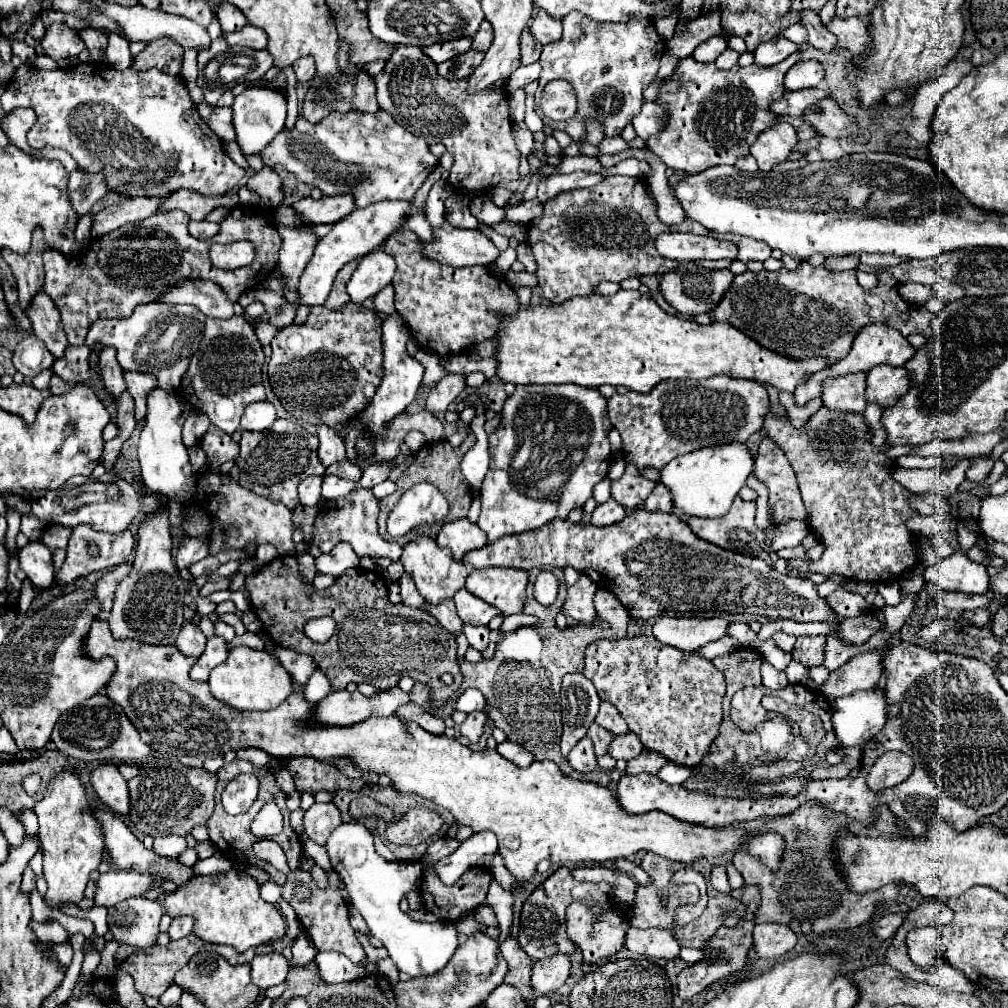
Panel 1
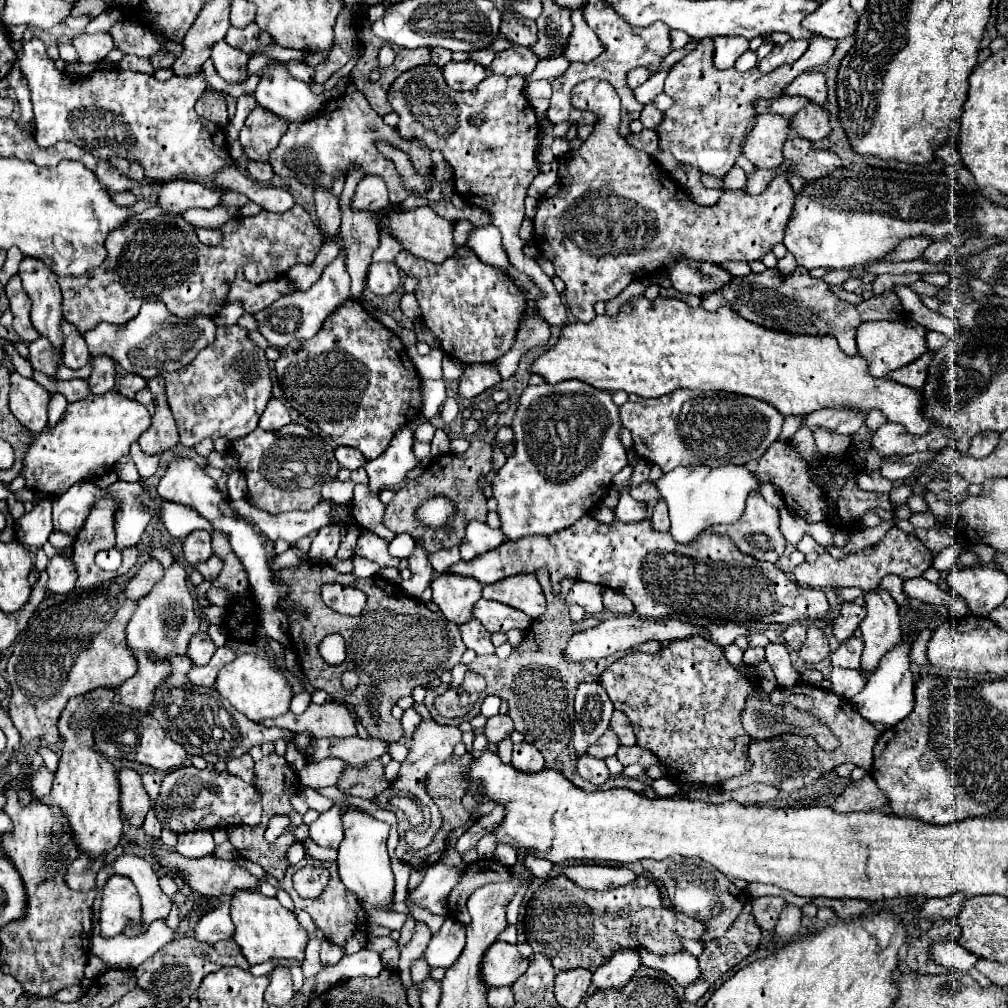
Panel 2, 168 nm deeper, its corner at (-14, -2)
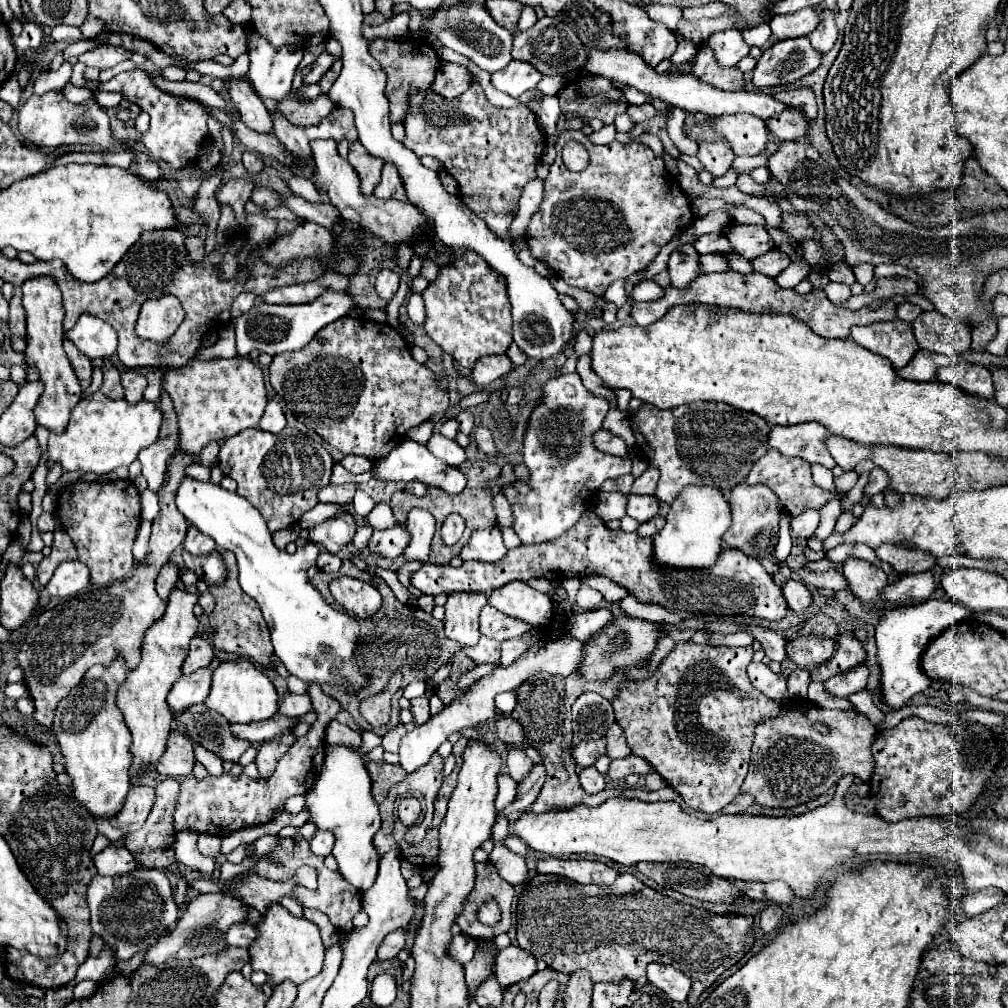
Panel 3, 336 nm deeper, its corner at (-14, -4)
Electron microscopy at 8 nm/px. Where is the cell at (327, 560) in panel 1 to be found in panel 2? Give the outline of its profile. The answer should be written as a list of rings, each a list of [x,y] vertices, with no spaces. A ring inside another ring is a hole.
[[[364,530],[360,534],[356,554],[376,562],[378,566],[394,566],[394,568],[398,568],[398,564],[400,564],[400,558],[394,558],[388,552],[388,542],[384,538],[380,538],[378,534],[370,532],[370,530]]]

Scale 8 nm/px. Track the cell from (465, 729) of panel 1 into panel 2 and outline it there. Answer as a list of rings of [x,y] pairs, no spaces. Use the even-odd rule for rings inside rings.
[[[496,714],[488,720],[486,728],[484,728],[484,734],[488,738],[488,742],[502,742],[504,738],[508,738],[510,734],[514,732],[514,724],[510,720],[510,716],[502,716],[502,714]]]

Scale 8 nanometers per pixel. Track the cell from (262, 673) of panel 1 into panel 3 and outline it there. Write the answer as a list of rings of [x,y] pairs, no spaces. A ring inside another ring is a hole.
[[[240,658],[240,660],[222,662],[214,670],[212,690],[204,704],[208,708],[216,710],[218,714],[222,714],[224,718],[228,718],[232,724],[234,722],[250,724],[250,722],[260,722],[260,720],[272,718],[278,712],[278,692],[276,692],[274,684],[270,682],[270,678],[264,674],[264,670],[260,670],[250,660]]]

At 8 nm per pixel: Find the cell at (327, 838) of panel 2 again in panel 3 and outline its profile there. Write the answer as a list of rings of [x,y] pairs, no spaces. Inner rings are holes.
[[[318,830],[310,840],[310,848],[318,856],[328,856],[334,848],[334,834],[328,830]]]

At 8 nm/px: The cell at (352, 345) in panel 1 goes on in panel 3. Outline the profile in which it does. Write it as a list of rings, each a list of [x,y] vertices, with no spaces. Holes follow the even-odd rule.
[[[344,316],[328,324],[302,350],[274,356],[270,364],[270,384],[286,402],[286,408],[328,444],[344,454],[356,454],[370,460],[384,458],[402,442],[410,428],[420,426],[432,414],[450,408],[448,394],[438,390],[436,376],[410,356],[410,348],[396,328],[354,316]]]

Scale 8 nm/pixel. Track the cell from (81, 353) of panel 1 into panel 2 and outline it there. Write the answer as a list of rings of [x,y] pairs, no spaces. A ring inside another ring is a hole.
[[[98,356],[92,358],[94,370],[92,376],[88,378],[92,394],[104,394],[108,390],[114,390],[116,386],[116,364],[110,356]]]

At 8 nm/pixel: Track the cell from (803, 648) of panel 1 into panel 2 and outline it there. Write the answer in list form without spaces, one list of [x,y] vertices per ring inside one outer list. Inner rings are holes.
[[[810,626],[808,628],[808,636],[806,636],[806,642],[804,646],[800,648],[800,658],[806,662],[806,664],[818,664],[822,662],[828,654],[830,654],[830,646],[828,646],[828,638],[826,634],[816,628],[816,626]]]

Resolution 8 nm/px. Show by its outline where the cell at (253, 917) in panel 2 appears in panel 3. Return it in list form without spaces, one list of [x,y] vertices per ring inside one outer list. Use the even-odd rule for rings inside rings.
[[[280,904],[268,906],[262,914],[262,922],[254,926],[256,940],[248,946],[252,970],[270,974],[272,984],[280,984],[282,980],[292,980],[294,984],[306,982],[308,978],[320,974],[324,962],[324,944],[320,940],[318,926],[308,922],[306,918],[294,918],[286,908]]]

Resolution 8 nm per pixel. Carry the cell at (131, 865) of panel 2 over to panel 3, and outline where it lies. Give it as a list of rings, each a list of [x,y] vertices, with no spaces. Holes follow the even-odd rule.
[[[108,846],[98,852],[94,858],[94,866],[100,876],[126,876],[138,868],[130,850],[114,846]]]

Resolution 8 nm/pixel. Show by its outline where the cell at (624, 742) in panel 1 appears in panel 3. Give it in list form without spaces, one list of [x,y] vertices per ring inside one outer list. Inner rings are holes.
[[[630,754],[630,756],[626,756],[626,758],[612,760],[610,770],[608,770],[608,776],[610,776],[612,780],[618,780],[618,778],[624,778],[624,776],[628,776],[628,774],[646,776],[648,772],[652,772],[652,766],[650,766],[644,758],[636,758],[634,754]]]

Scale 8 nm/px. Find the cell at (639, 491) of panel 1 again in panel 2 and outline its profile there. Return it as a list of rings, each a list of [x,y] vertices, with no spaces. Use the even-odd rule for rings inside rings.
[[[646,480],[640,486],[632,486],[630,494],[632,494],[632,498],[636,498],[640,502],[646,502],[646,504],[656,502],[660,498],[660,492],[658,492],[658,488],[656,488],[656,484],[652,480]]]

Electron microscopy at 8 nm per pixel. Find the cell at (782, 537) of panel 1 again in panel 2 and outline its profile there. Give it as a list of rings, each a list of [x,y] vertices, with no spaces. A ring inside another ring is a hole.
[[[750,492],[742,518],[730,526],[714,526],[714,532],[722,534],[722,536],[730,536],[732,542],[740,548],[740,552],[744,552],[756,560],[766,560],[766,562],[776,564],[786,548],[786,538],[780,532],[778,520],[780,520],[778,510],[772,504],[768,504],[758,492]]]

